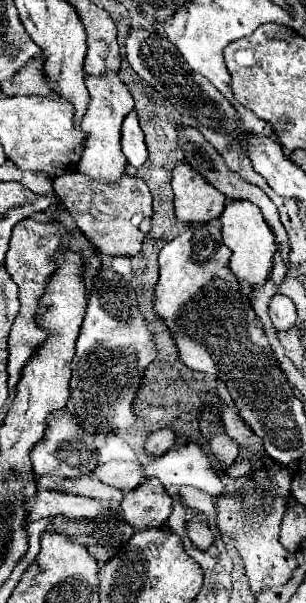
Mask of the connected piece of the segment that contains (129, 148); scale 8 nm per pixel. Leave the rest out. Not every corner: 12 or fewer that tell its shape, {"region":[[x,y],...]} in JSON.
{"region":[[135,112],[121,128],[121,148],[137,168],[147,160],[147,146]]}

